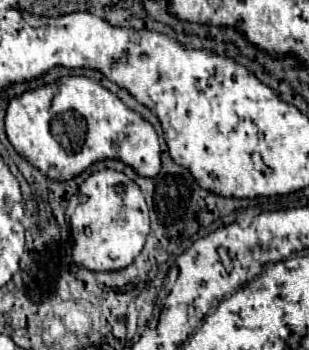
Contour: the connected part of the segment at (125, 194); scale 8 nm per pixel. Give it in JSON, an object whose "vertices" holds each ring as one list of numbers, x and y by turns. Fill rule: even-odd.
{"vertices":[[104,168,90,174,66,208,66,226,72,232,72,258,76,264,94,272,132,264,150,232,148,210,142,190,124,172]]}

